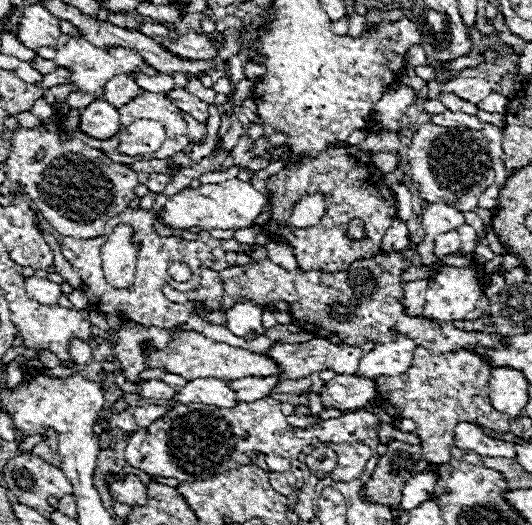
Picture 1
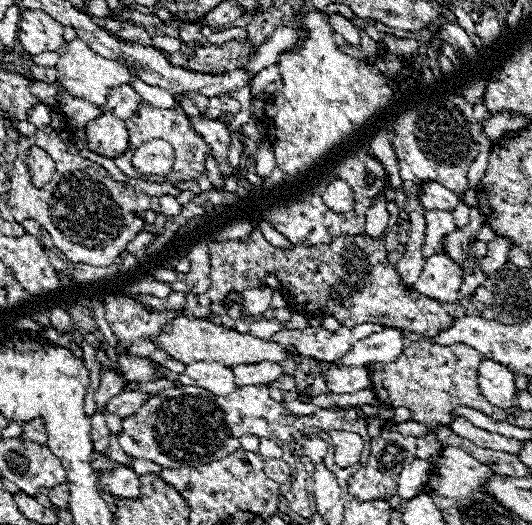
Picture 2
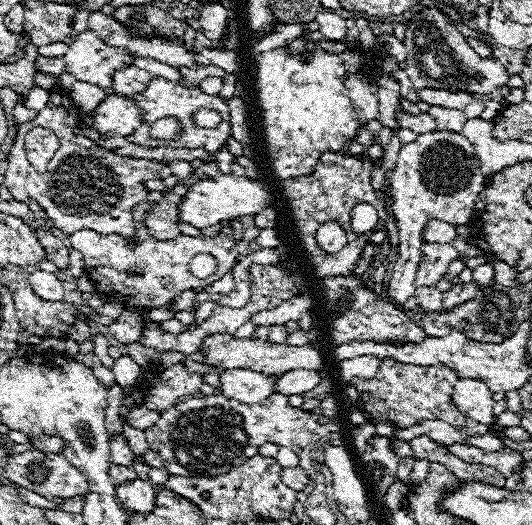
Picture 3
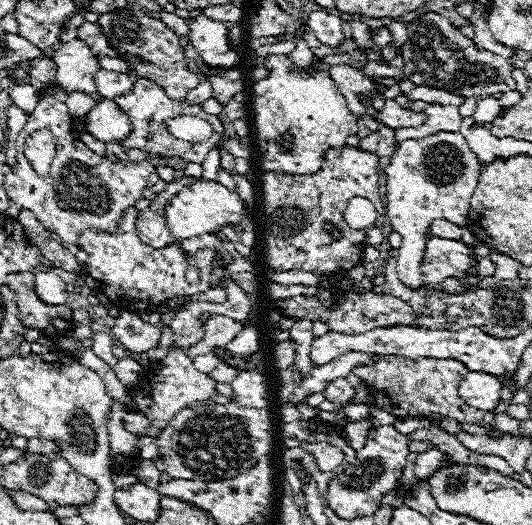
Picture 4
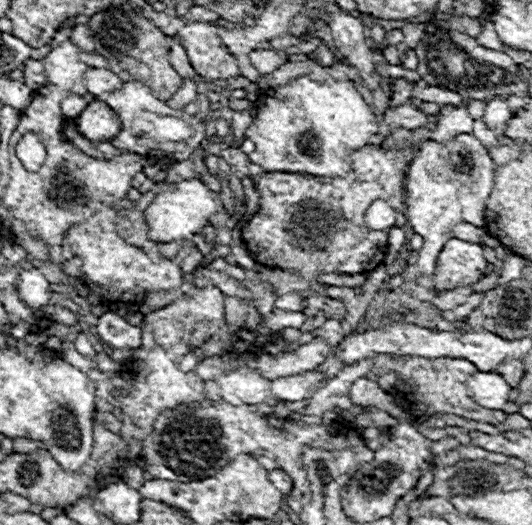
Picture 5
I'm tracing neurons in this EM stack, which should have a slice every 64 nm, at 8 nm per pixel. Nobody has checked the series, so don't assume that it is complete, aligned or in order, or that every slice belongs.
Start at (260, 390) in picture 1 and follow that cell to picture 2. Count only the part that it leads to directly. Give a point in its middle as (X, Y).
(246, 374)

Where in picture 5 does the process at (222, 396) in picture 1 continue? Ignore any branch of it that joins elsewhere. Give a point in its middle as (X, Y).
(243, 387)

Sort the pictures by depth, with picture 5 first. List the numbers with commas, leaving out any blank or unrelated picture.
5, 4, 3, 2, 1

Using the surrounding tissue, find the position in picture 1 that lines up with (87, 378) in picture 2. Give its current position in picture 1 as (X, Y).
(97, 397)

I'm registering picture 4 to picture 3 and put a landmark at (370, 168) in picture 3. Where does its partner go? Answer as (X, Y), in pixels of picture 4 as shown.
(365, 162)

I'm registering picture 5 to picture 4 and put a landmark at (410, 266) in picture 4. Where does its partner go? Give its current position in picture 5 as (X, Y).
(427, 266)

